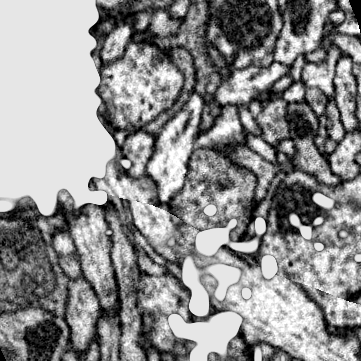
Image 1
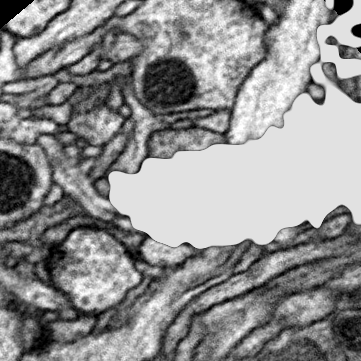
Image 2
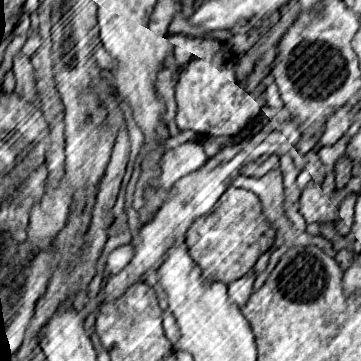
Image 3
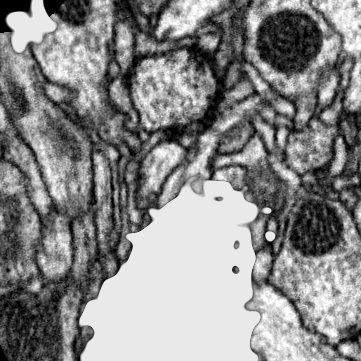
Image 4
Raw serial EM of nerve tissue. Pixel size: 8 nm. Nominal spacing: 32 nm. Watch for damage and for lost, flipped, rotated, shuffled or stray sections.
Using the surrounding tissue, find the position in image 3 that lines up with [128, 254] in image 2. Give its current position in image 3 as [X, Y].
[205, 133]

